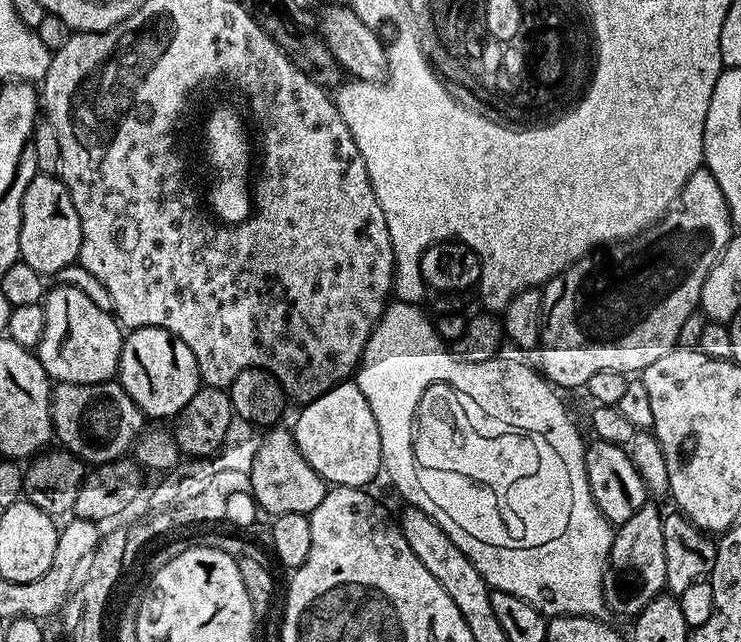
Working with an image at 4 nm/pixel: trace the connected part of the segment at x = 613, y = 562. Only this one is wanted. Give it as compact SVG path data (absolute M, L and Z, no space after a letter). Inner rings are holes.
M649 502L630 522L619 525L612 538L608 567L604 574L604 607L609 613L635 618L666 588L666 546L662 546L662 512Z

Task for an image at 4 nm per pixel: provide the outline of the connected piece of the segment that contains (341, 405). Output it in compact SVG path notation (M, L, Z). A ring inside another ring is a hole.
M349 378L342 381L341 384L335 384L326 394L322 394L314 402L303 405L299 411L300 417L297 418L296 425L291 425L290 431L292 436L296 439L298 450L304 455L306 462L310 462L310 466L322 477L325 485L335 486L337 488L367 489L369 487L368 483L370 483L376 475L381 475L384 459L382 458L382 438L378 434L378 422L374 418L374 410L370 410L370 402L366 402L366 394L362 394L360 385L356 383L355 379Z

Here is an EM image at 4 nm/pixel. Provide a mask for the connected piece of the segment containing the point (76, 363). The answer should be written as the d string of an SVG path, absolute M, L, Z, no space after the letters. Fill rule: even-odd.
M56 284L47 289L42 301L46 310L46 330L42 342L34 350L40 357L40 365L53 381L59 383L106 383L117 375L120 366L120 347L124 345L121 325L115 315L106 310L98 310L82 290Z

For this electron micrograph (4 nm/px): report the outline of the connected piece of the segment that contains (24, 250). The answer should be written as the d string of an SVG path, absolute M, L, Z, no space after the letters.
M38 174L26 186L20 219L20 260L38 270L45 278L55 277L58 270L77 263L82 246L82 222L74 210L70 190L56 174Z

